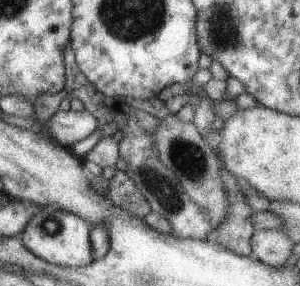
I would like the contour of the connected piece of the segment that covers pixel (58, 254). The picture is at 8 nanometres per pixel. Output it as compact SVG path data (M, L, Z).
M45 205L27 224L20 237L23 246L39 259L55 264L59 267L81 269L94 262L94 253L91 241L91 224L74 213L63 209Z

